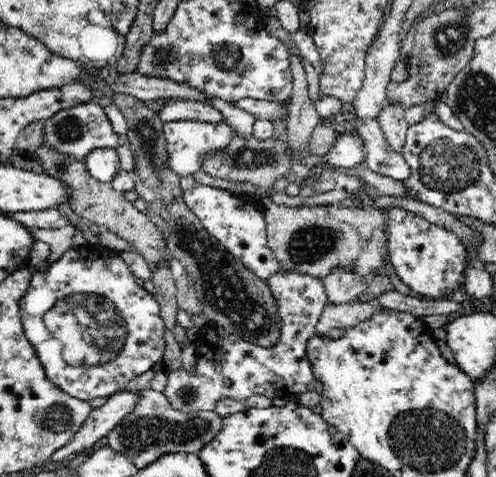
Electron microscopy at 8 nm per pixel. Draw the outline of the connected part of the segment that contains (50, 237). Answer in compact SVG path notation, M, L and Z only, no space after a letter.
M68 224L64 227L60 227L60 229L40 229L33 227L29 228L29 231L35 236L36 240L45 241L50 245L50 256L33 268L33 271L45 271L50 263L58 261L68 249L72 248L76 227Z

